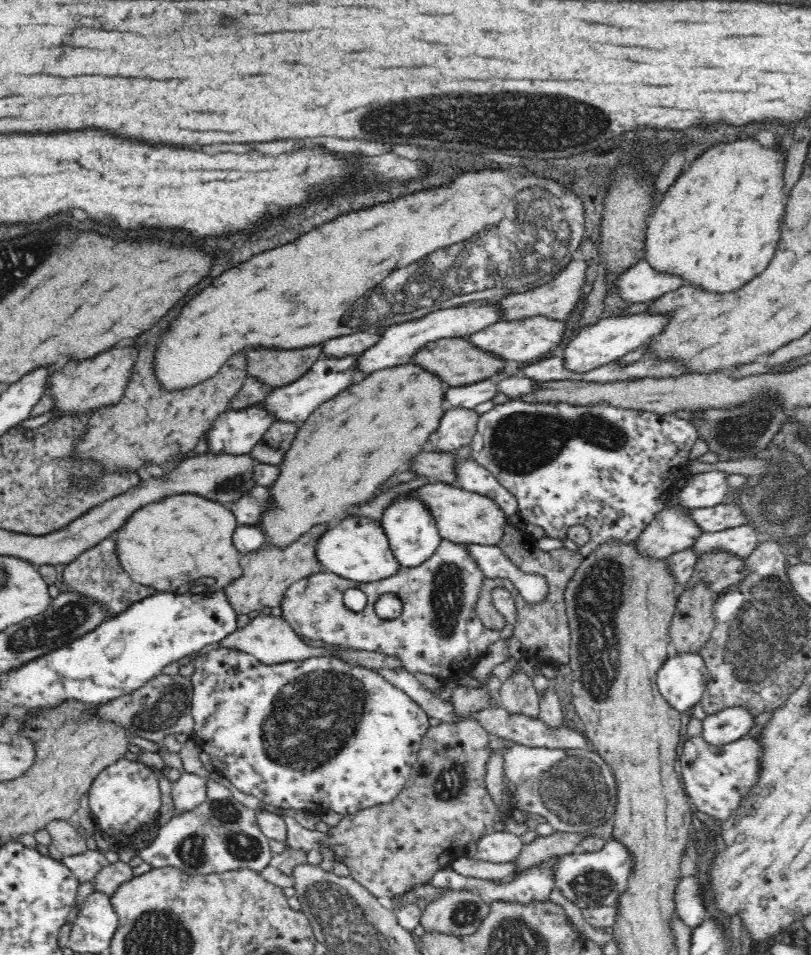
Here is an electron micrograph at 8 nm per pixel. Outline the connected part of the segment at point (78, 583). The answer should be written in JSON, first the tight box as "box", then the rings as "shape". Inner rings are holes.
{"box":[59,535,156,619],"shape":[[[114,535],[102,539],[96,546],[83,552],[76,560],[65,565],[60,575],[63,581],[59,584],[61,591],[72,592],[83,598],[88,598],[93,604],[99,604],[105,610],[105,619],[116,618],[136,602],[150,598],[156,594],[154,588],[146,588],[130,580],[128,573],[120,566],[116,556]]]}

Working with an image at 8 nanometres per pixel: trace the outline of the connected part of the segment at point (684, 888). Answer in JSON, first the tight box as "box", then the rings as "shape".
{"box":[675,874,708,927],"shape":[[[698,874],[681,878],[675,890],[677,916],[691,927],[697,927],[708,916],[708,906],[702,898]]]}

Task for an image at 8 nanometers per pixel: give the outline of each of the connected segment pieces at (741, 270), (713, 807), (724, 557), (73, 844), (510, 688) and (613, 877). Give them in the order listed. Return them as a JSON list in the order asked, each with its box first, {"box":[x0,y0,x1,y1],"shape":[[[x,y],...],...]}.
[{"box":[645,138,784,293],"shape":[[[746,138],[746,140],[736,140],[732,144],[722,144],[722,146],[714,146],[708,152],[704,152],[700,158],[696,158],[690,166],[688,172],[684,172],[674,186],[664,194],[662,202],[656,206],[656,212],[650,216],[648,222],[648,232],[646,232],[645,261],[650,267],[656,269],[660,273],[666,275],[672,274],[674,277],[682,278],[684,285],[692,285],[696,289],[704,289],[710,293],[732,292],[742,288],[744,284],[754,280],[772,260],[774,252],[776,252],[776,244],[780,240],[780,220],[784,216],[784,156],[780,152],[776,152],[774,148],[762,148],[756,140]]]},{"box":[676,737,762,820],"shape":[[[690,737],[684,742],[676,766],[682,772],[685,794],[700,812],[726,820],[738,810],[742,798],[756,784],[760,772],[762,749],[756,738],[742,737],[725,745],[710,745],[702,737]]]},{"box":[679,551,748,594],"shape":[[[724,551],[706,553],[697,559],[692,577],[679,591],[692,590],[698,584],[704,584],[711,593],[723,594],[730,586],[744,581],[748,572],[744,562],[744,559]]]},{"box":[47,820,87,857],"shape":[[[53,820],[47,824],[51,844],[62,851],[64,857],[80,856],[87,852],[86,839],[68,821]]]},{"box":[499,672,541,720],"shape":[[[525,672],[512,675],[502,683],[499,700],[501,706],[513,716],[528,716],[538,720],[541,699],[533,681]]]},{"box":[550,840,632,910],"shape":[[[613,840],[605,844],[600,852],[573,853],[560,857],[556,864],[552,864],[550,873],[556,889],[582,910],[599,906],[615,906],[618,896],[626,891],[626,882],[632,872],[632,860],[626,846],[620,841]]]}]

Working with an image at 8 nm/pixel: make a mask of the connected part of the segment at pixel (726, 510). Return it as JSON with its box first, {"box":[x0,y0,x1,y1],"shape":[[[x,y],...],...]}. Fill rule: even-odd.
{"box":[686,504,746,533],"shape":[[[717,504],[710,508],[687,509],[686,515],[700,527],[700,532],[711,533],[746,525],[746,516],[736,506]]]}

